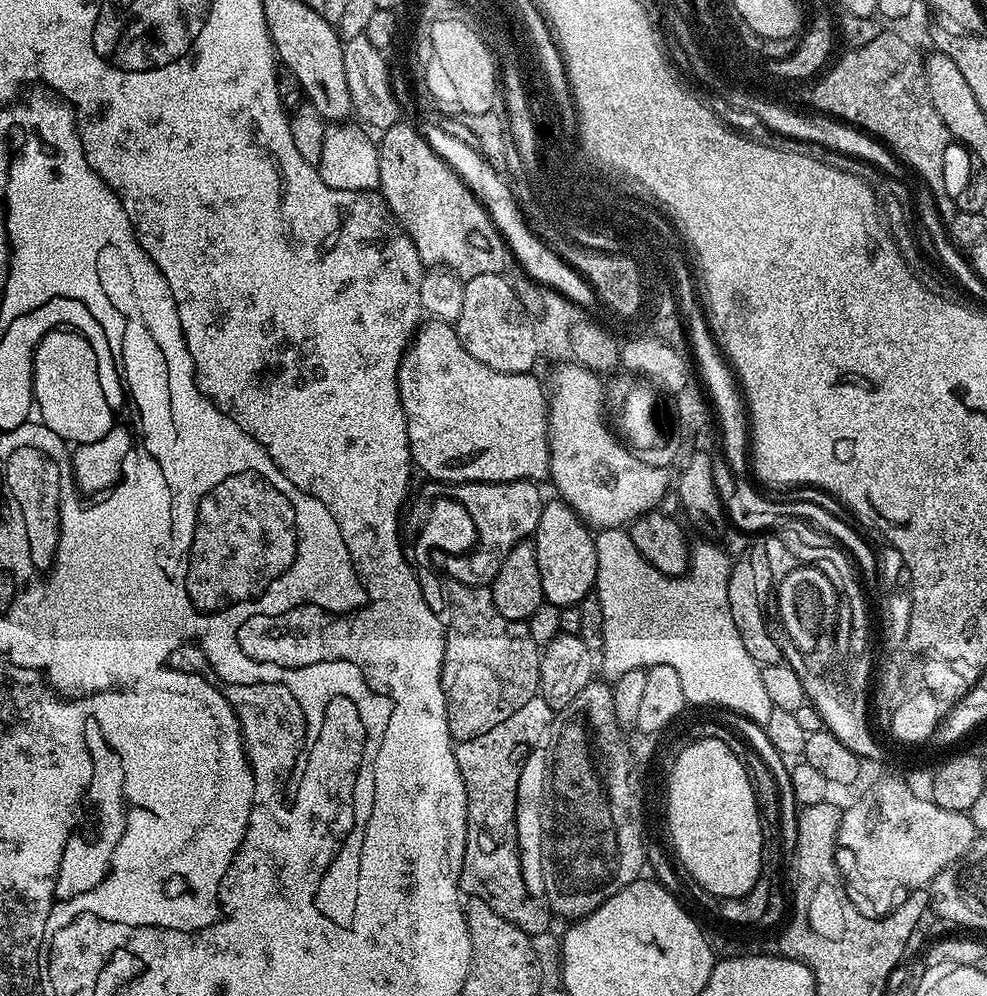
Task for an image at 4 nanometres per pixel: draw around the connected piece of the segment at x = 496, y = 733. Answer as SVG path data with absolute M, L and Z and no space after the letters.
M538 694L534 698L530 698L530 702L526 702L526 706L522 706L522 710L514 710L514 714L510 718L498 722L498 726L494 726L494 730L486 730L486 734L478 734L478 738L466 738L455 745L458 770L462 774L462 782L466 786L466 802L468 803L468 841L466 842L466 854L463 856L462 863L458 868L460 891L477 900L485 900L490 906L490 910L494 910L494 914L502 914L502 918L506 918L506 922L514 922L514 926L518 926L531 937L536 935L536 928L543 928L548 932L550 921L544 916L544 912L540 912L540 908L536 908L536 904L532 904L532 900L524 900L524 884L520 884L520 870L516 864L516 844L512 844L512 840L516 840L517 835L512 836L512 831L515 826L517 793L520 790L520 772L528 760L528 743L531 740L538 739L539 736L541 739L542 733L552 727L554 723L554 708L553 710L552 708L553 705Z

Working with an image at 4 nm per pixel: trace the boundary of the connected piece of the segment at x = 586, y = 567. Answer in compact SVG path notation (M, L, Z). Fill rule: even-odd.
M553 498L545 503L542 518L538 518L534 543L538 554L538 574L542 574L542 594L547 603L570 608L595 589L598 574L596 541L589 525L565 500Z

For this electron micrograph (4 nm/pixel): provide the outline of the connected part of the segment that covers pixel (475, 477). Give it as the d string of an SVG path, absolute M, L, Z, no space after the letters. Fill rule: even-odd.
M437 318L428 321L412 337L400 358L400 365L398 366L398 394L402 402L402 410L406 413L406 430L408 431L413 465L419 471L421 468L430 479L445 480L449 486L458 484L501 484L502 482L514 482L515 480L547 481L552 467L552 450L548 442L548 397L545 385L541 381L539 384L533 377L534 375L527 372L499 373L498 370L490 369L464 349L464 342L459 340L459 335L451 323Z

